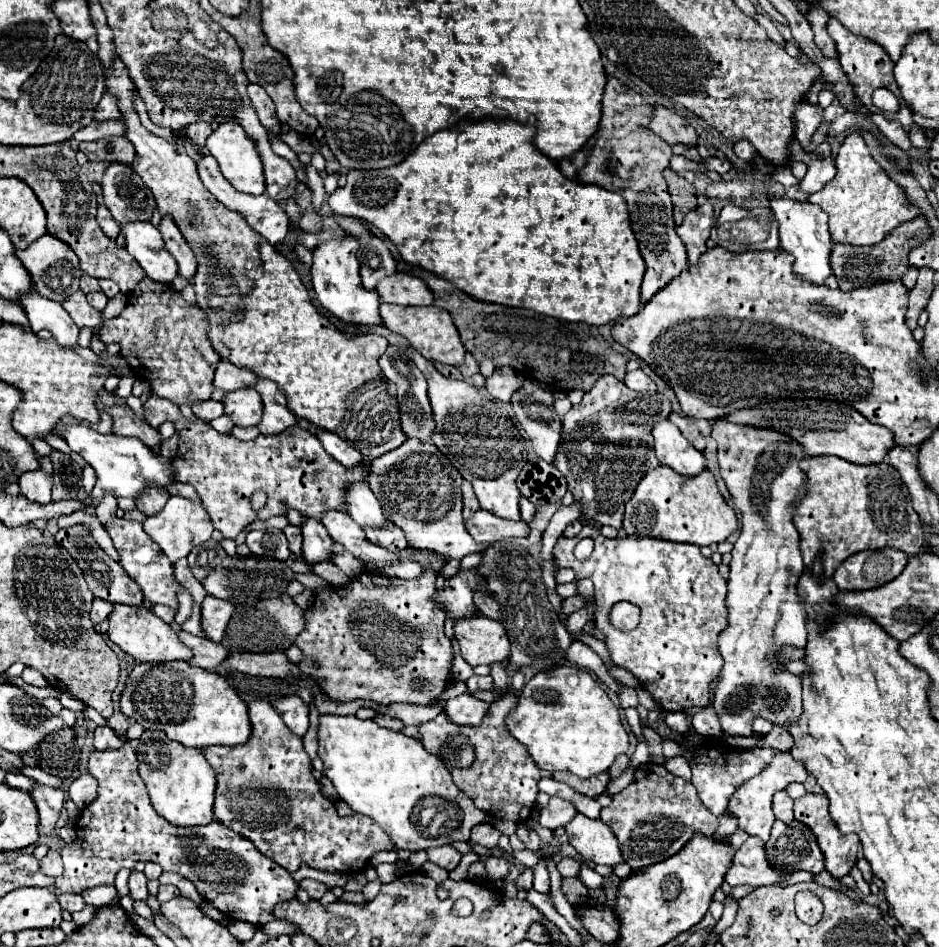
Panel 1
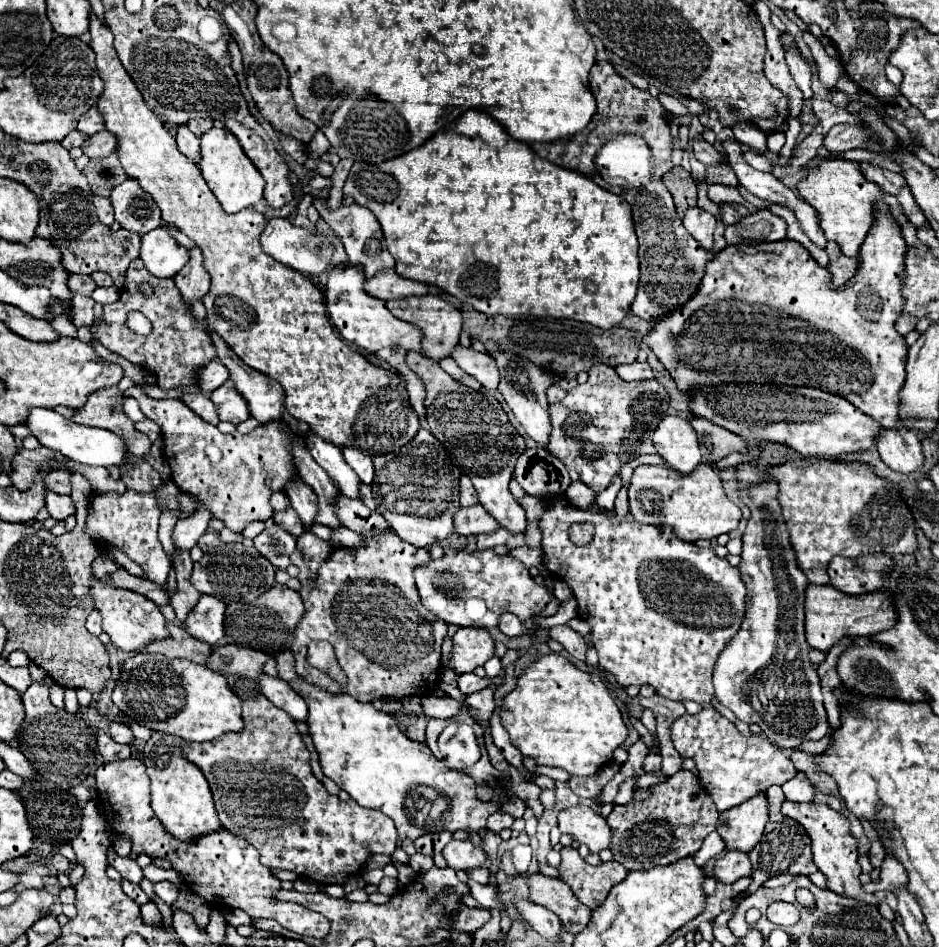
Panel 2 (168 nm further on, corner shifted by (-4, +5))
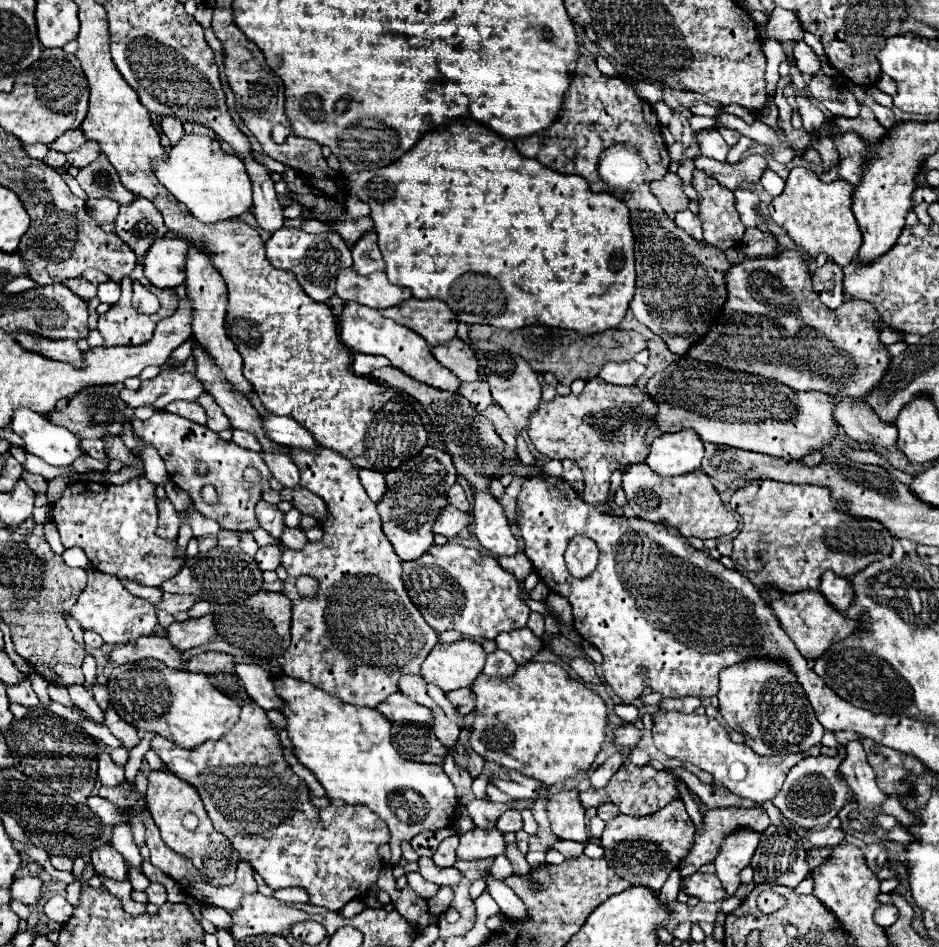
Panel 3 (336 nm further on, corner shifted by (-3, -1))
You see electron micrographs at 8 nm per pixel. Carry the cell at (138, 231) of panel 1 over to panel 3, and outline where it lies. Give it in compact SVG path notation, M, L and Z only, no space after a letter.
M181 238L155 240L145 254L145 276L157 288L175 288L185 280L185 248Z

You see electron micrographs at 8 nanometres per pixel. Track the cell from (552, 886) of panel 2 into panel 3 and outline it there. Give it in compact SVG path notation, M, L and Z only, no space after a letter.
M509 842L509 844L505 846L505 856L507 856L507 860L511 862L515 874L525 874L525 876L529 876L531 866L527 864L525 856L517 850L517 844L515 844L515 842Z

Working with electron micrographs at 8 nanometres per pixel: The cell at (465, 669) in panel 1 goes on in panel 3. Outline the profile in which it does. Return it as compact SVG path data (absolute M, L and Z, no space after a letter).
M553 662L521 664L509 678L489 678L485 674L479 674L477 682L471 686L471 692L475 694L475 710L473 710L475 718L469 728L471 748L483 760L517 770L539 782L557 784L587 772L607 738L605 702L593 690L571 678L561 666Z

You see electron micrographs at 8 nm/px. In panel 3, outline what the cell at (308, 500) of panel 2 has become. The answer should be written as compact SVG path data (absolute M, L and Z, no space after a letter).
M263 452L263 460L269 466L273 478L285 486L285 488L297 488L299 486L299 472L293 464L291 456L283 452Z

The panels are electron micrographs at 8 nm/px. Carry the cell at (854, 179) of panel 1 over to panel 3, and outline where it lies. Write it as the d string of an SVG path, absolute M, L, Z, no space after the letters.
M793 168L783 194L773 198L769 206L771 220L779 224L789 234L789 238L797 246L801 246L801 250L807 256L817 258L819 254L825 254L831 262L843 268L853 260L853 256L861 248L861 234L857 228L857 220L851 212L851 194L853 184L845 180L825 184L811 170Z

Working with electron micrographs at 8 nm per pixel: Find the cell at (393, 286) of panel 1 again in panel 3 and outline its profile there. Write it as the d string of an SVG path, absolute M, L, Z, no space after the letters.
M347 268L337 278L337 296L345 302L357 302L375 310L383 310L409 300L411 292L391 284L385 272L361 276L353 268Z

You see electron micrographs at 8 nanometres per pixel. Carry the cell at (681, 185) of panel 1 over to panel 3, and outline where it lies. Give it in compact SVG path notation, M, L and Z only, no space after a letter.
M673 172L665 174L661 180L651 182L649 188L657 196L661 208L667 212L669 218L673 218L679 210L685 210L689 204L689 198L681 190L681 178Z

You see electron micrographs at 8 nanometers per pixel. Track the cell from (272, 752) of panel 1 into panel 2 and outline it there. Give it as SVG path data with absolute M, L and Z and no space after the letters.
M262 694L242 702L244 730L238 734L224 734L210 742L182 742L184 756L198 764L214 794L220 824L242 836L260 852L260 862L272 870L286 868L320 884L344 884L348 876L358 874L370 854L392 854L398 832L394 822L370 808L358 806L354 800L342 802L338 796L326 792L324 784L312 774L310 752L296 728L296 722L280 708L276 708Z

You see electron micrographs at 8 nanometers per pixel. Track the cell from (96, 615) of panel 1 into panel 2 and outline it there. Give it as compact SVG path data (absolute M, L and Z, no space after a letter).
M92 610L90 612L90 616L88 616L88 620L86 620L86 628L88 628L88 632L90 634L94 634L94 636L98 636L100 632L102 632L102 616L100 616L100 610Z

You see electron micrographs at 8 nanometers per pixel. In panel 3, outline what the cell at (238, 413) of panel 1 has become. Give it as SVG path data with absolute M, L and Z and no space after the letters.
M207 392L201 394L197 398L197 404L201 404L205 408L205 414L207 414L207 428L213 430L213 432L221 432L225 428L229 428L229 418L223 414L221 406L213 400L213 396L209 396Z

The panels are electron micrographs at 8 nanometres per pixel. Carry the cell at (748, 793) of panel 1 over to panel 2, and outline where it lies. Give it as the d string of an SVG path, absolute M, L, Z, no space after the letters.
M758 792L740 806L720 812L716 830L726 840L728 850L750 852L762 840L768 818L766 792Z

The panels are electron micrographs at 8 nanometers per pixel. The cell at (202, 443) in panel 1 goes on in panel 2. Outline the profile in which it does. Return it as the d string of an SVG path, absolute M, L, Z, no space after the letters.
M140 386L126 390L124 396L134 396L140 404L140 410L146 414L146 418L150 418L152 422L156 422L160 426L162 438L164 438L164 456L172 468L172 480L176 482L176 486L186 494L198 494L198 498L202 498L206 502L206 506L210 506L214 518L222 520L232 532L242 532L254 520L266 522L268 518L272 518L274 510L270 506L270 496L274 492L286 492L288 484L298 478L292 448L296 442L300 442L304 446L306 446L306 442L302 436L294 434L284 420L260 424L250 434L240 434L240 432L222 434L216 426L204 422L180 400L150 398L148 394L144 394L144 390Z

